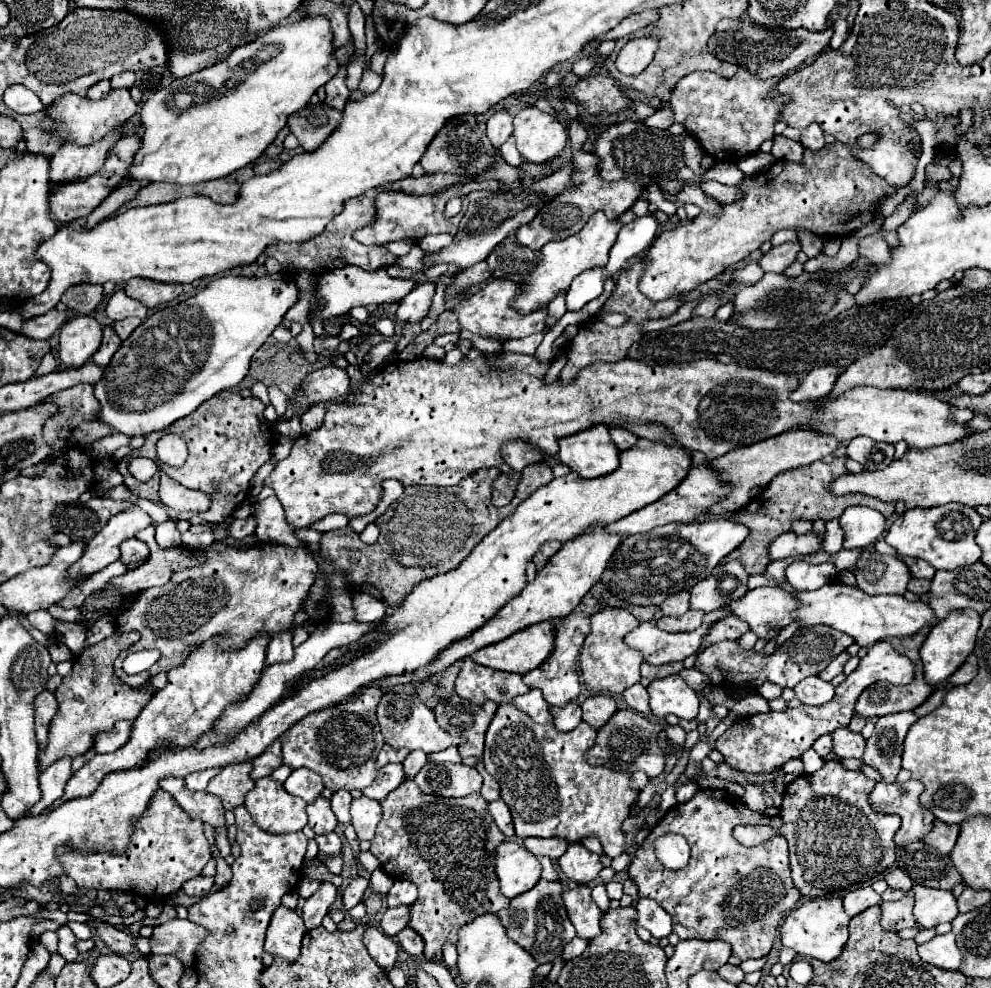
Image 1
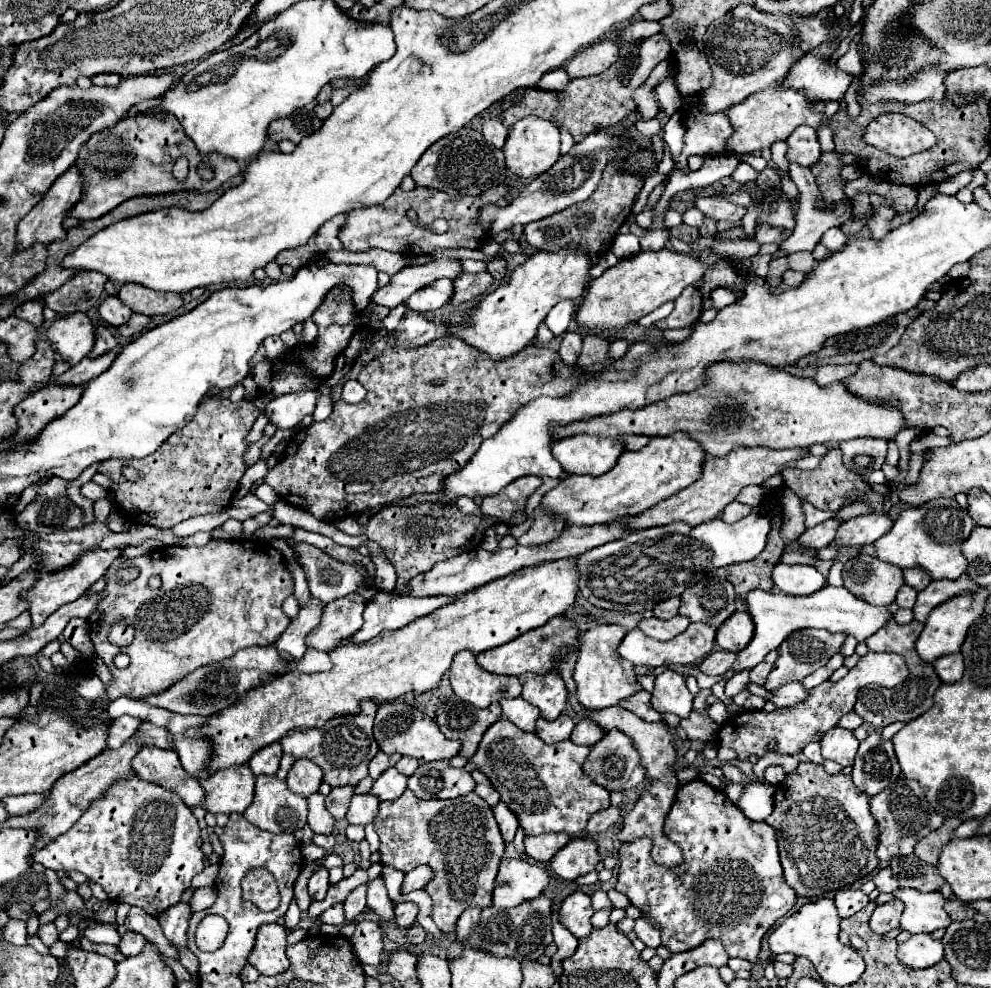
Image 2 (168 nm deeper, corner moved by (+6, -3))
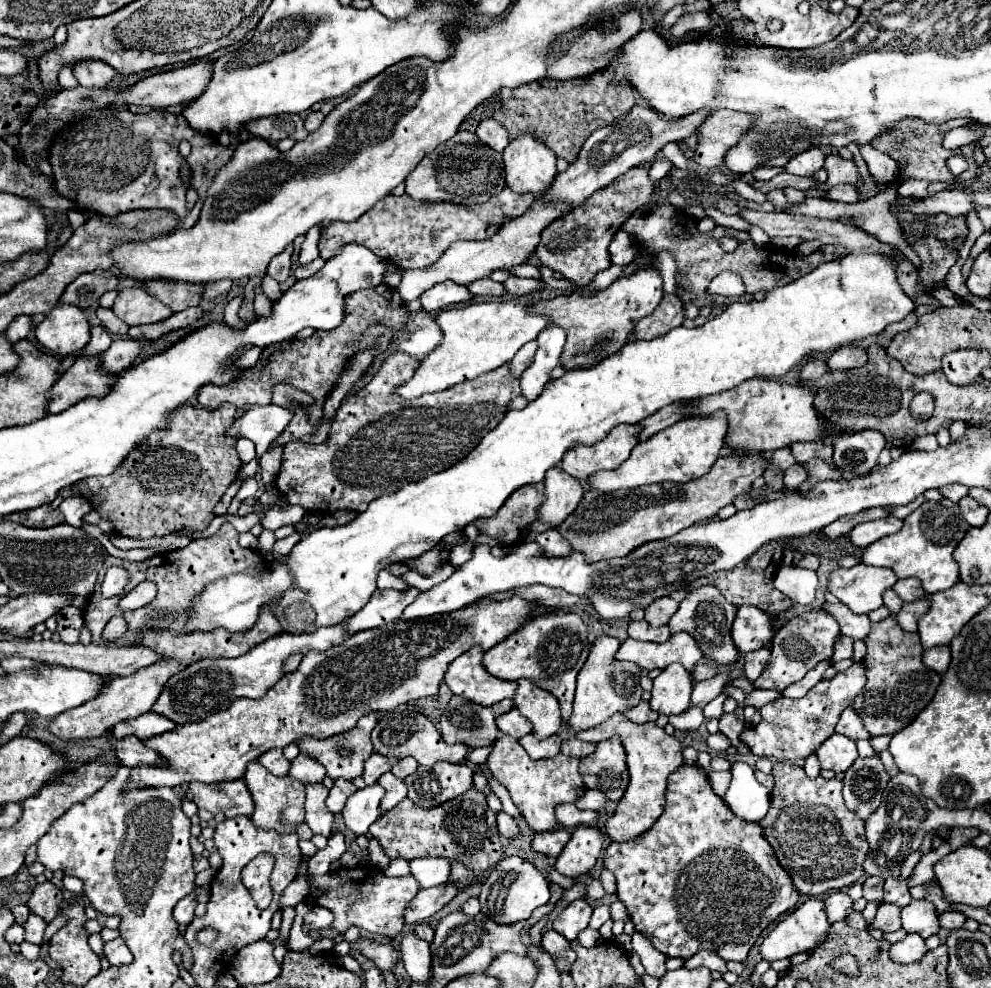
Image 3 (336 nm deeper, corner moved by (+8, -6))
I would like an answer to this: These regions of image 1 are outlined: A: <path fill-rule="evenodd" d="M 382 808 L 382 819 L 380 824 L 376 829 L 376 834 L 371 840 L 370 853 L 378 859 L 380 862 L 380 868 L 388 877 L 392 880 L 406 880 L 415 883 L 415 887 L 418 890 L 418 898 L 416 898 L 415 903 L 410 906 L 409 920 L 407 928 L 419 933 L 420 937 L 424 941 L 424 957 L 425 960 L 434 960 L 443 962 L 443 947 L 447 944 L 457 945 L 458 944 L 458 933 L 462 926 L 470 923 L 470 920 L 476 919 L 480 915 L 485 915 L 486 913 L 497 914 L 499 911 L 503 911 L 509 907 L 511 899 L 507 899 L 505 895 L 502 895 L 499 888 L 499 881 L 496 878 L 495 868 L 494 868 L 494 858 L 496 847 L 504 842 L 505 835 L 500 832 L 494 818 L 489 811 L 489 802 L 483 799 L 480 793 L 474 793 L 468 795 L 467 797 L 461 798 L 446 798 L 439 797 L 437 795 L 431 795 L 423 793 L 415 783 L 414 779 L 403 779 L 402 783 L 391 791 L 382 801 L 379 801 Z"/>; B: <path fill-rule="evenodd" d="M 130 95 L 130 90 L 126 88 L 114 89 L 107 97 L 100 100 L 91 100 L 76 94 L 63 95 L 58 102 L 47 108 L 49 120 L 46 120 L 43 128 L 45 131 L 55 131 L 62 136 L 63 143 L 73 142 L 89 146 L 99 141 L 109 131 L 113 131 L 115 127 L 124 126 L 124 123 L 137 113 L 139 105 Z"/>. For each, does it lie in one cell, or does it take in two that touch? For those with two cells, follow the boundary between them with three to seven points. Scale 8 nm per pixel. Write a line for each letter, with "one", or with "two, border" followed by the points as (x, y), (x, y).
A: one
B: one

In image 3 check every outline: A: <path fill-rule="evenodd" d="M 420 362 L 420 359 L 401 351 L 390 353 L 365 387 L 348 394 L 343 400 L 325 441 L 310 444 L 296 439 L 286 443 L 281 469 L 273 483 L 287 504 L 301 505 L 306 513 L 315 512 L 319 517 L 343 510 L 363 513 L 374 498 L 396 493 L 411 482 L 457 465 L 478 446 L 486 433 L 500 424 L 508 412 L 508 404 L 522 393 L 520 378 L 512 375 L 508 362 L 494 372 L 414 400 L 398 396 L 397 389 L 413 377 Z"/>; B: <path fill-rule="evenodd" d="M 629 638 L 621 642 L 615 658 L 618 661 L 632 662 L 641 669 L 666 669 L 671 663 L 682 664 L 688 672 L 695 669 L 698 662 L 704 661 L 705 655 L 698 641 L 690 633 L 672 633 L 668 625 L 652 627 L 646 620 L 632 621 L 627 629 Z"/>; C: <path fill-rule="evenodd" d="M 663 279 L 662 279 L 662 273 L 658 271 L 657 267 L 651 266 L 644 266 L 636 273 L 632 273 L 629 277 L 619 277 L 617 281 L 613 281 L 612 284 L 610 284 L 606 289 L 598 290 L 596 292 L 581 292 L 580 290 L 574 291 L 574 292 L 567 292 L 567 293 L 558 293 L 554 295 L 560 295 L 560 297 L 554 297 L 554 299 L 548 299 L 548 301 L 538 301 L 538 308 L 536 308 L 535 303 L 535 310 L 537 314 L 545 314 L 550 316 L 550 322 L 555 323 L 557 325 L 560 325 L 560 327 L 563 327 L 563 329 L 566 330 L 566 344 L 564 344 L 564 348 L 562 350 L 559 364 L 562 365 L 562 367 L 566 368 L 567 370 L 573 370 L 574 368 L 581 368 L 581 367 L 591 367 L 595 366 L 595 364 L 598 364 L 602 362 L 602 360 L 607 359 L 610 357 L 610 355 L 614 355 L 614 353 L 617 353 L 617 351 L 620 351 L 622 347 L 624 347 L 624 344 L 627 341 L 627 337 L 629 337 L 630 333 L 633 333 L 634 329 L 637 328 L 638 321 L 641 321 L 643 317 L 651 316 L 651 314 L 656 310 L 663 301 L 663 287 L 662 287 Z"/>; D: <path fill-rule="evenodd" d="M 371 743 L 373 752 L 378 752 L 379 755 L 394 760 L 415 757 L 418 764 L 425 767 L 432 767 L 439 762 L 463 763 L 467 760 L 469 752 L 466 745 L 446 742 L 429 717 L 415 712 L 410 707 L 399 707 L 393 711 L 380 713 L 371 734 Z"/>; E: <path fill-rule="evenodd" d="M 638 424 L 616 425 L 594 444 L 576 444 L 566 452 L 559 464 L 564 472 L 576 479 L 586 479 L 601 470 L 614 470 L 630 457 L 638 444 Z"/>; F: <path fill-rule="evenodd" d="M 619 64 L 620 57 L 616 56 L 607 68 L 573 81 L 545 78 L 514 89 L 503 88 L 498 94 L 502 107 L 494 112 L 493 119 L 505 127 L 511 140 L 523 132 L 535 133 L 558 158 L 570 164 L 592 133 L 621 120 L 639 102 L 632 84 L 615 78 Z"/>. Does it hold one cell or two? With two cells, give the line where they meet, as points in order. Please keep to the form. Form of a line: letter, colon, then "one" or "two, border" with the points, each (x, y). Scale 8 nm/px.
A: one
B: two, border (673, 634), (664, 642), (642, 641), (636, 638), (629, 638)
C: one
D: one
E: one
F: one

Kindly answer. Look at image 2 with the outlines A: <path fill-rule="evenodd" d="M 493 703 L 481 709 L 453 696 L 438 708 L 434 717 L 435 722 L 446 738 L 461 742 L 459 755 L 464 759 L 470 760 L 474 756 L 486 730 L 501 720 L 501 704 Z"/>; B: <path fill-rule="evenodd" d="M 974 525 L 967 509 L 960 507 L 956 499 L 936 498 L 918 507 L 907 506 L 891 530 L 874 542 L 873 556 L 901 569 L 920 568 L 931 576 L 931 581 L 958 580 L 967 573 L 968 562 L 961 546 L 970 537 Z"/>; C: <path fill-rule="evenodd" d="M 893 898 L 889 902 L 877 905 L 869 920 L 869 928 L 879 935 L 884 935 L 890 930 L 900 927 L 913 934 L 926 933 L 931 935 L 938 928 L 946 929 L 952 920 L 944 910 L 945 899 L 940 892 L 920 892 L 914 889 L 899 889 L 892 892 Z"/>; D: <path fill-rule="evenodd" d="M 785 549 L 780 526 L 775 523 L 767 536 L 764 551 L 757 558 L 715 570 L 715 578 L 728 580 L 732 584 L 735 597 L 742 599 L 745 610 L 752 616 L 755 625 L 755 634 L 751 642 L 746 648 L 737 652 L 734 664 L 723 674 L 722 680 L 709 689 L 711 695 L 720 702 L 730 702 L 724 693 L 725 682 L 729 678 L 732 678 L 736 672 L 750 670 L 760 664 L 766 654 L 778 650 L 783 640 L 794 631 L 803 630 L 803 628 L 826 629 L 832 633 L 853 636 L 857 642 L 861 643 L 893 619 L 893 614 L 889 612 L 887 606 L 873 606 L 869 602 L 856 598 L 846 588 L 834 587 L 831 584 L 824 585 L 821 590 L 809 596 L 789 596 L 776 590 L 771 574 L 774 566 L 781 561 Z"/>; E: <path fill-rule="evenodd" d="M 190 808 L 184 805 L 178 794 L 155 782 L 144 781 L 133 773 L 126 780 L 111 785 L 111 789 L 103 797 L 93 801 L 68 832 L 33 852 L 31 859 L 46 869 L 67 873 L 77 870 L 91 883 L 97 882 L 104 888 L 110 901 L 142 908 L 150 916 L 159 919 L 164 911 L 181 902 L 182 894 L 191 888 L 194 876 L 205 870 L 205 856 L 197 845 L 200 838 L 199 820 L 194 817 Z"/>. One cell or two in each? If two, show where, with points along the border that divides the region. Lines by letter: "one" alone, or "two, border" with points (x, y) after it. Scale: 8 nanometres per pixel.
A: one
B: one
C: two, border (893, 897), (897, 897), (904, 906), (901, 911), (899, 926)
D: two, border (775, 590), (753, 589), (746, 596), (745, 606)
E: one

